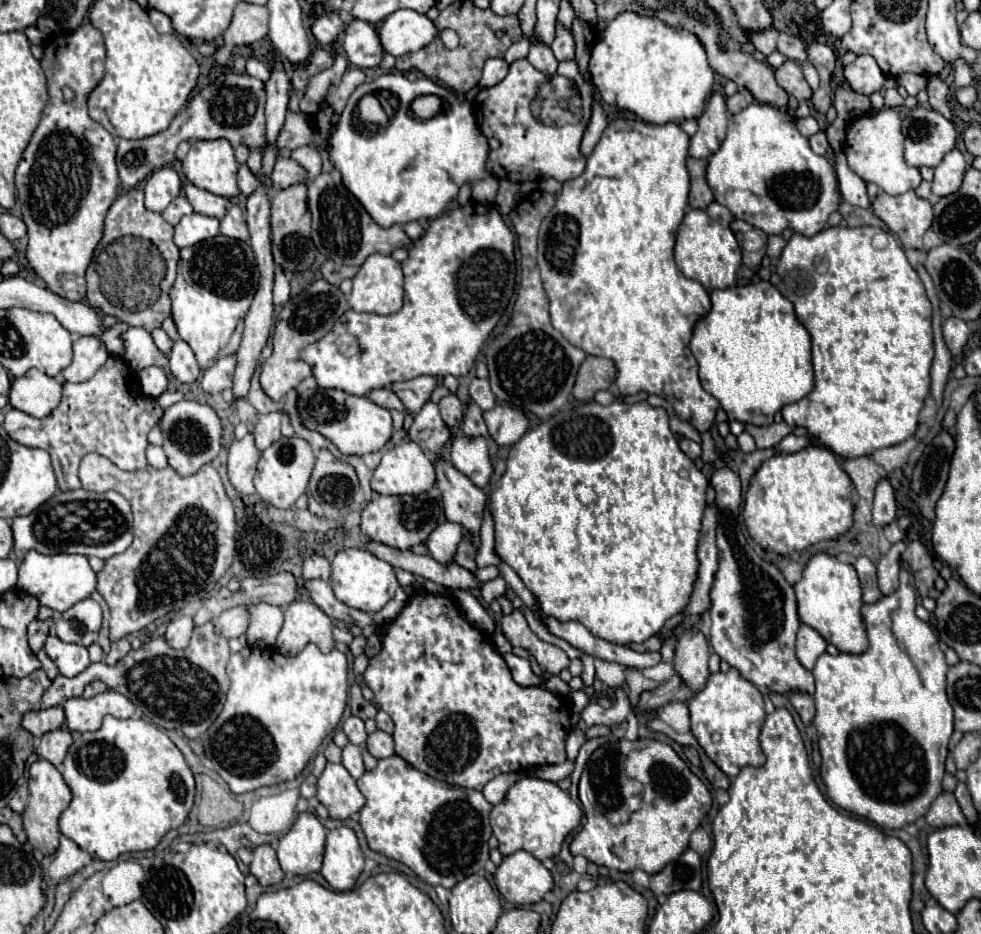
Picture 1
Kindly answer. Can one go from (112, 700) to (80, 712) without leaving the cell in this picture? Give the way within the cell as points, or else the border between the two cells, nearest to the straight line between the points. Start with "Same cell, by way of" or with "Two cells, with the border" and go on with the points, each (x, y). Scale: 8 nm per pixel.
Same cell, by way of (105, 698), (97, 709)

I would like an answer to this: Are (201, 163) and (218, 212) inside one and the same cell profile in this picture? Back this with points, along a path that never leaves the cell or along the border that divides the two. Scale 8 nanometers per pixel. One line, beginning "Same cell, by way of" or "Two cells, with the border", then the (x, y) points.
Two cells, with the border (185, 182), (194, 184), (197, 188), (207, 190), (211, 194), (229, 199)

